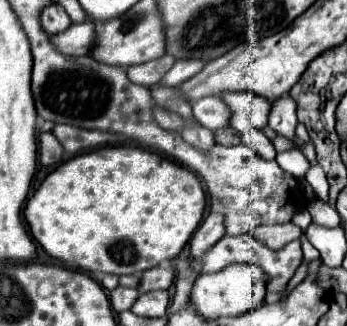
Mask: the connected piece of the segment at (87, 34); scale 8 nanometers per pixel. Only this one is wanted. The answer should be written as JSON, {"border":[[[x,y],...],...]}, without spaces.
{"border":[[[89,22],[71,24],[67,32],[51,36],[51,42],[67,56],[87,56],[95,46],[95,26]]]}

